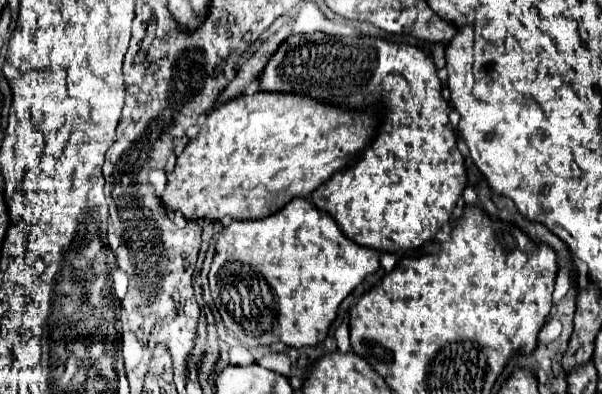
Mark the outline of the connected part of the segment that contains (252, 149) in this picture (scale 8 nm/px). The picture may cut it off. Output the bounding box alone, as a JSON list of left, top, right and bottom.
[160,92,376,220]

